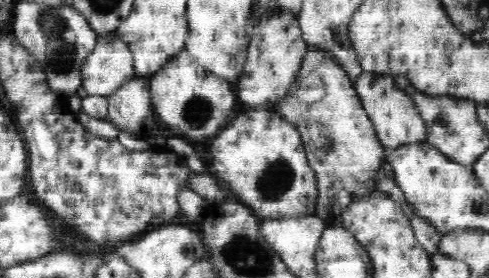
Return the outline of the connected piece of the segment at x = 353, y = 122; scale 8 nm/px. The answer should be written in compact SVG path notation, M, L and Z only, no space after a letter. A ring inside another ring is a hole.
M308 45L294 82L287 92L272 105L272 109L293 125L297 125L300 130L309 165L316 171L318 201L315 216L320 217L326 226L343 226L340 219L343 210L352 201L362 198L364 194L377 191L376 176L382 170L381 166L386 162L388 152L375 135L374 125L358 98L353 81L349 79L345 69L338 64L333 53Z

